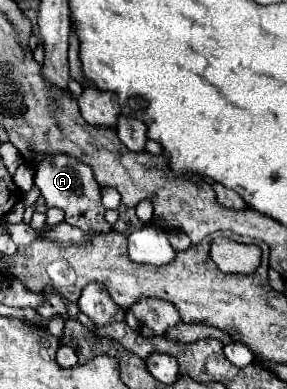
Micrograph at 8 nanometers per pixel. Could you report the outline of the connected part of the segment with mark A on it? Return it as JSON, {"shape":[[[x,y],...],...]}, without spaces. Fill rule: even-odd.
{"shape":[[[46,154],[44,160],[36,166],[34,182],[40,188],[46,206],[62,208],[64,220],[72,226],[78,226],[82,230],[98,230],[98,232],[110,232],[112,226],[104,220],[104,206],[100,204],[100,188],[94,180],[90,168],[68,154]]]}

